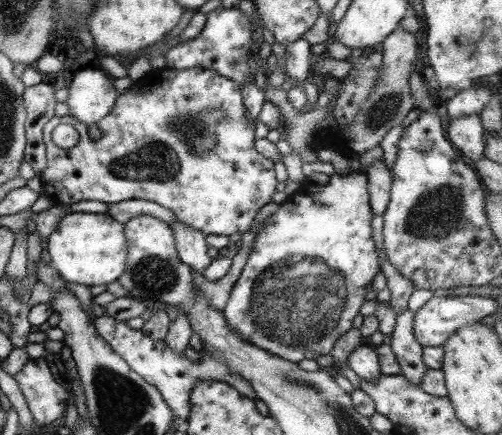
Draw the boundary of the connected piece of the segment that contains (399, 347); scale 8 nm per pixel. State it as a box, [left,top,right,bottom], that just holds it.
[390,309,427,385]

